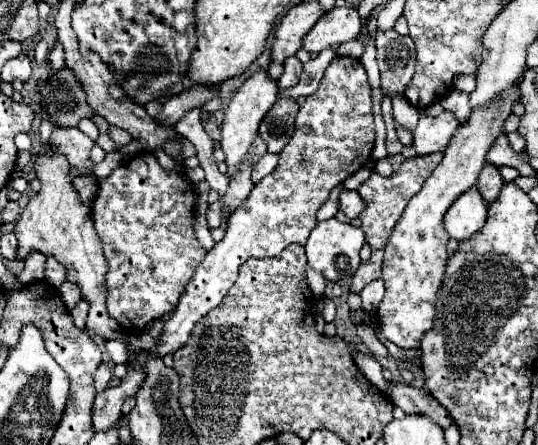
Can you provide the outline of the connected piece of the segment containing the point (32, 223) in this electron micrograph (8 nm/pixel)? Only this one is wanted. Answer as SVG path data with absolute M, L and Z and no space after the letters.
M50 148L50 154L40 154L36 158L36 174L42 182L42 190L28 202L28 206L24 208L24 212L20 214L20 218L16 220L16 238L20 238L18 242L18 254L16 254L16 260L26 260L30 252L42 252L46 256L54 256L62 266L66 266L67 277L66 281L76 282L80 288L82 288L82 298L90 302L90 312L88 312L88 318L86 318L86 328L96 334L96 336L102 336L106 340L114 340L114 338L124 338L122 330L116 326L116 322L112 322L112 318L108 318L106 314L106 298L104 298L104 274L108 270L108 264L106 264L106 258L102 254L102 242L92 226L92 218L90 218L90 208L86 208L76 190L72 188L72 178L68 176L68 162L62 154L54 154L54 150Z

